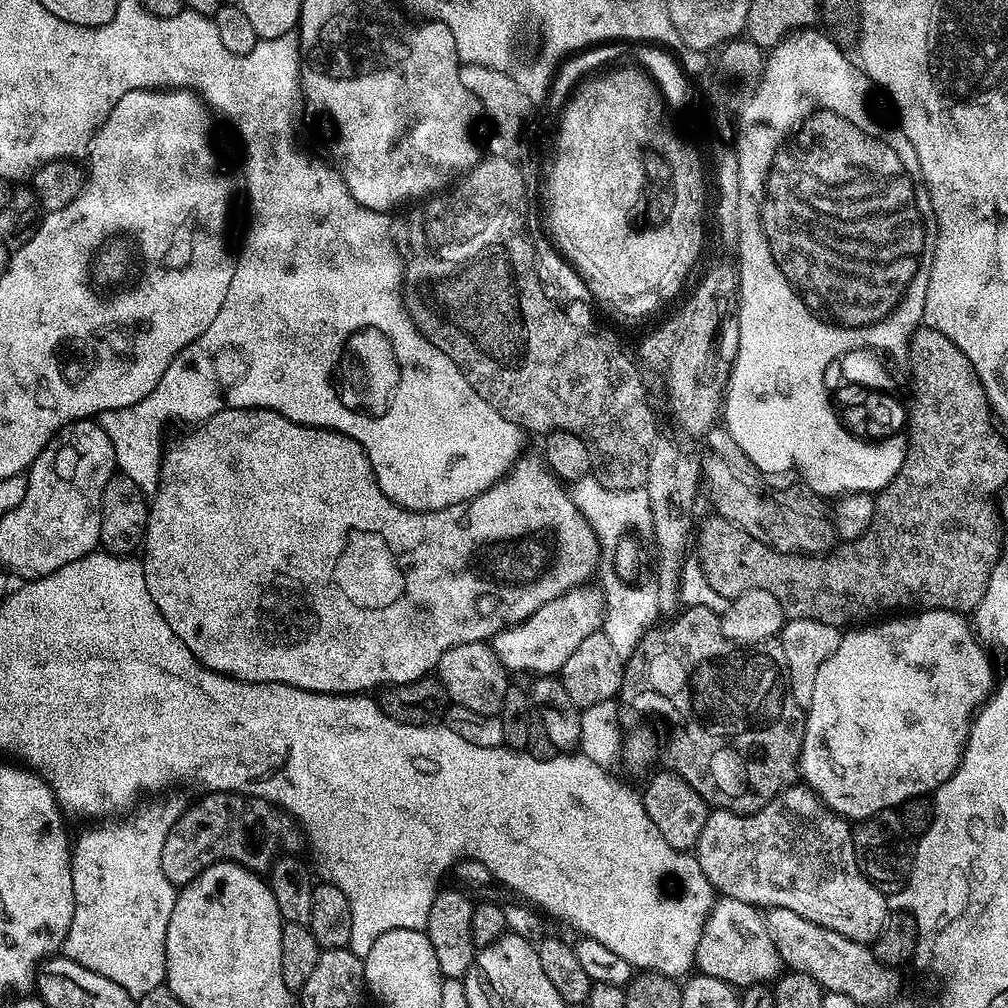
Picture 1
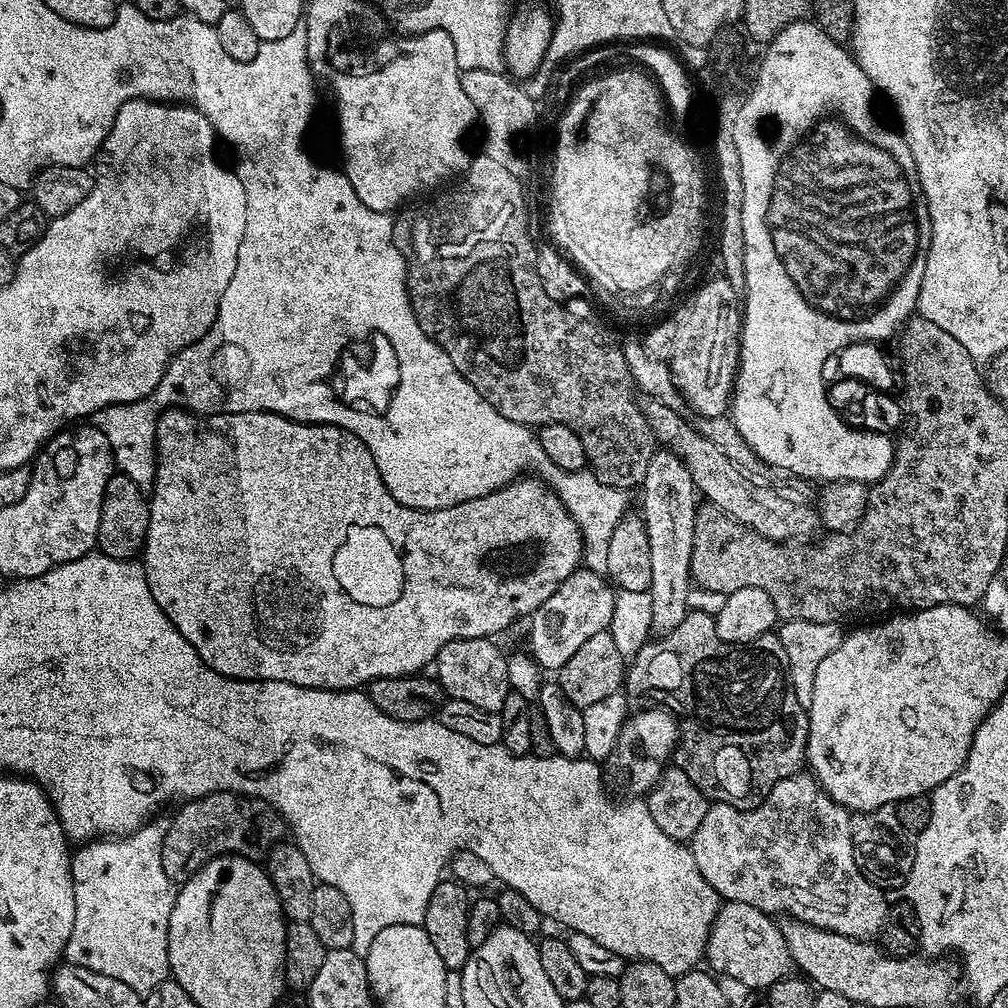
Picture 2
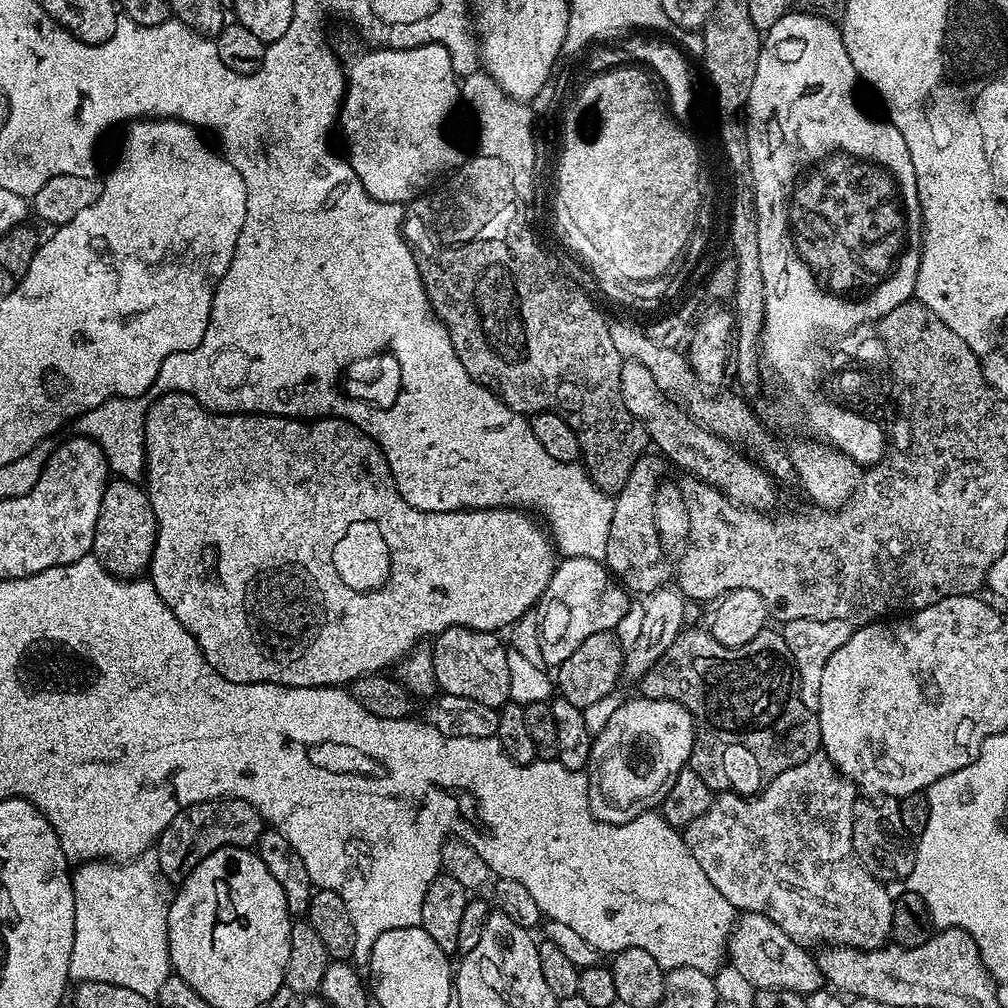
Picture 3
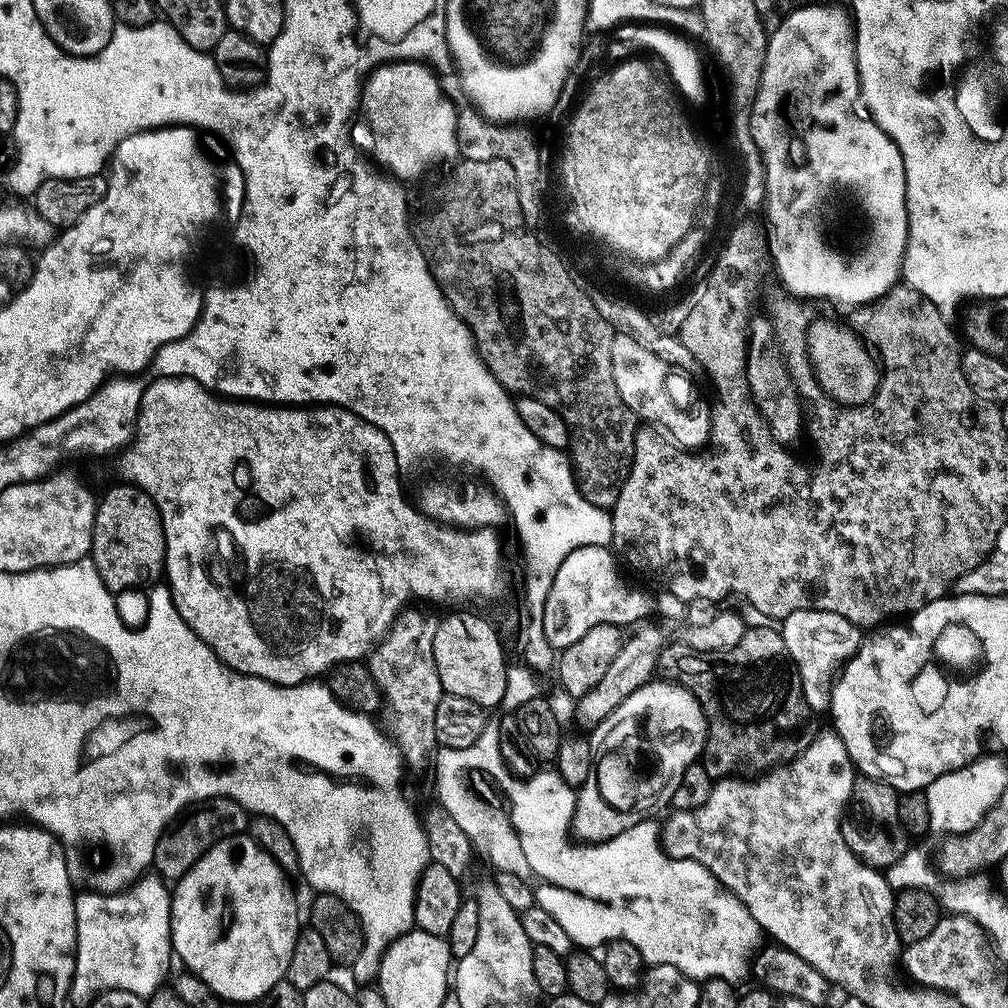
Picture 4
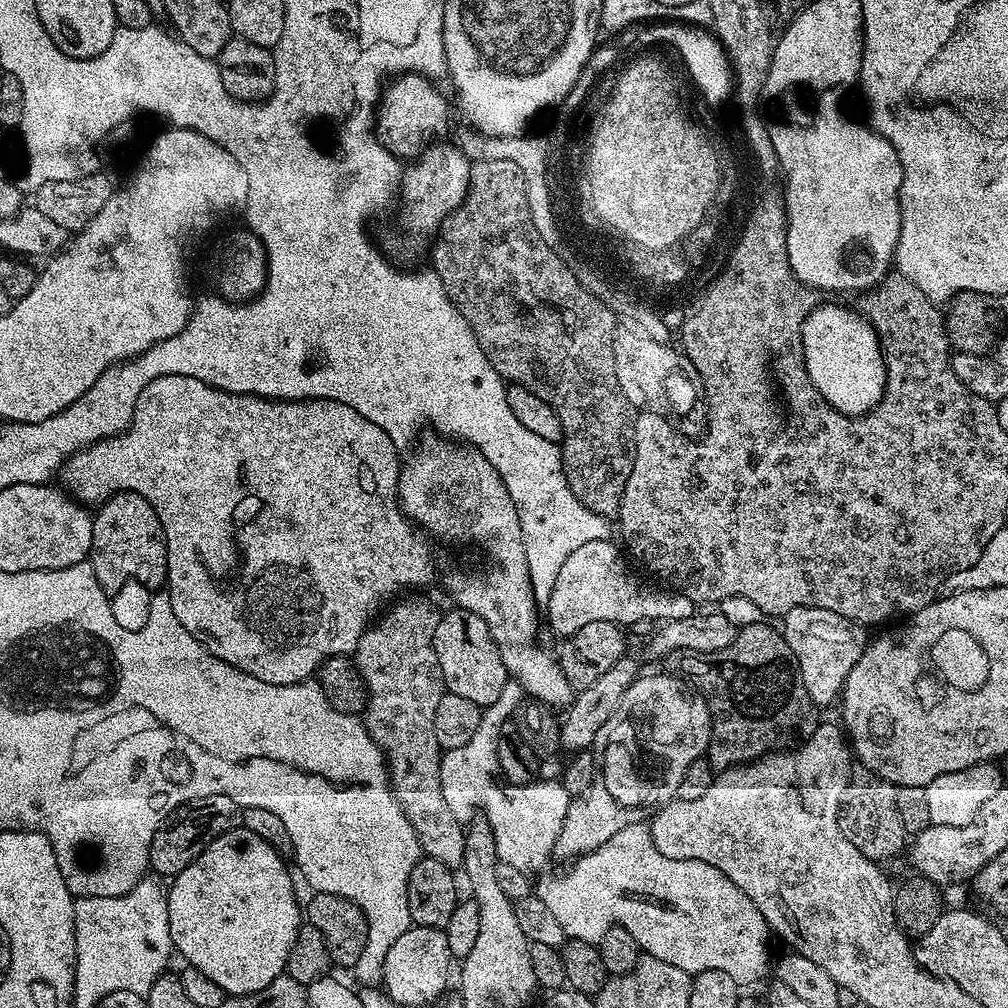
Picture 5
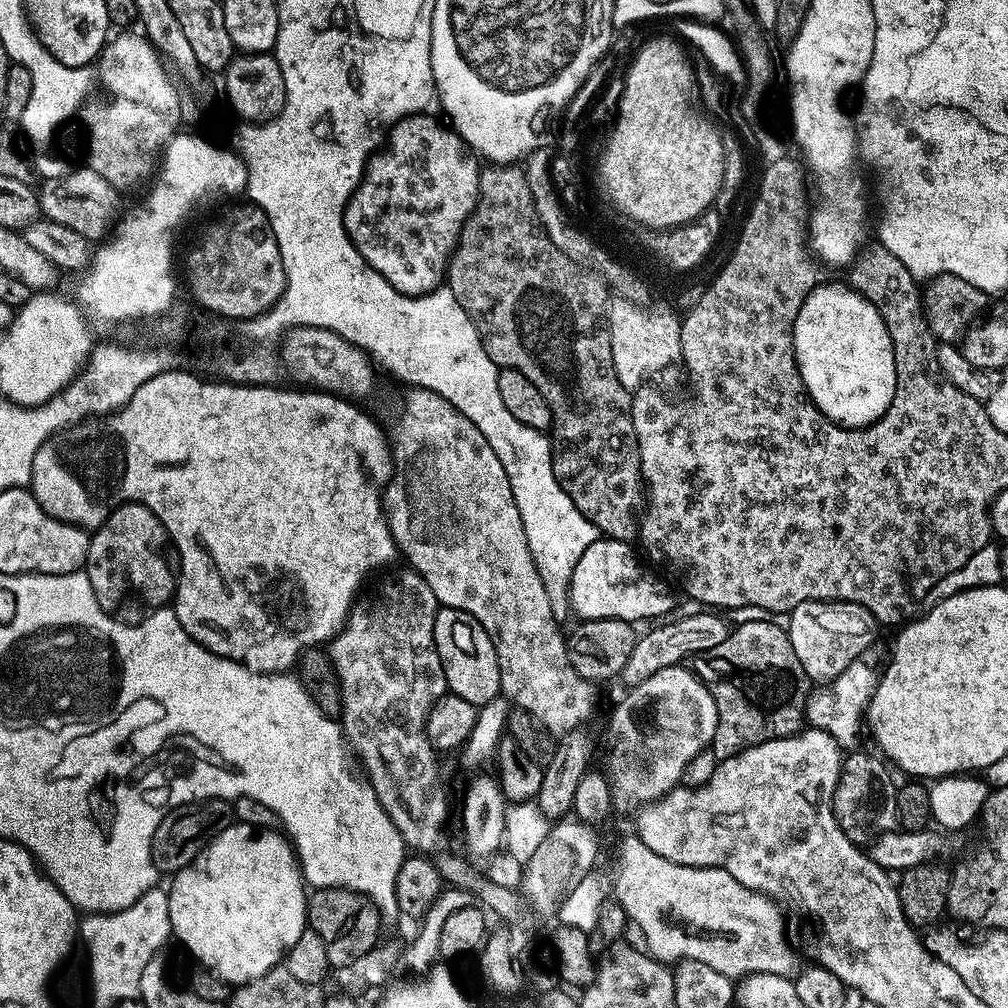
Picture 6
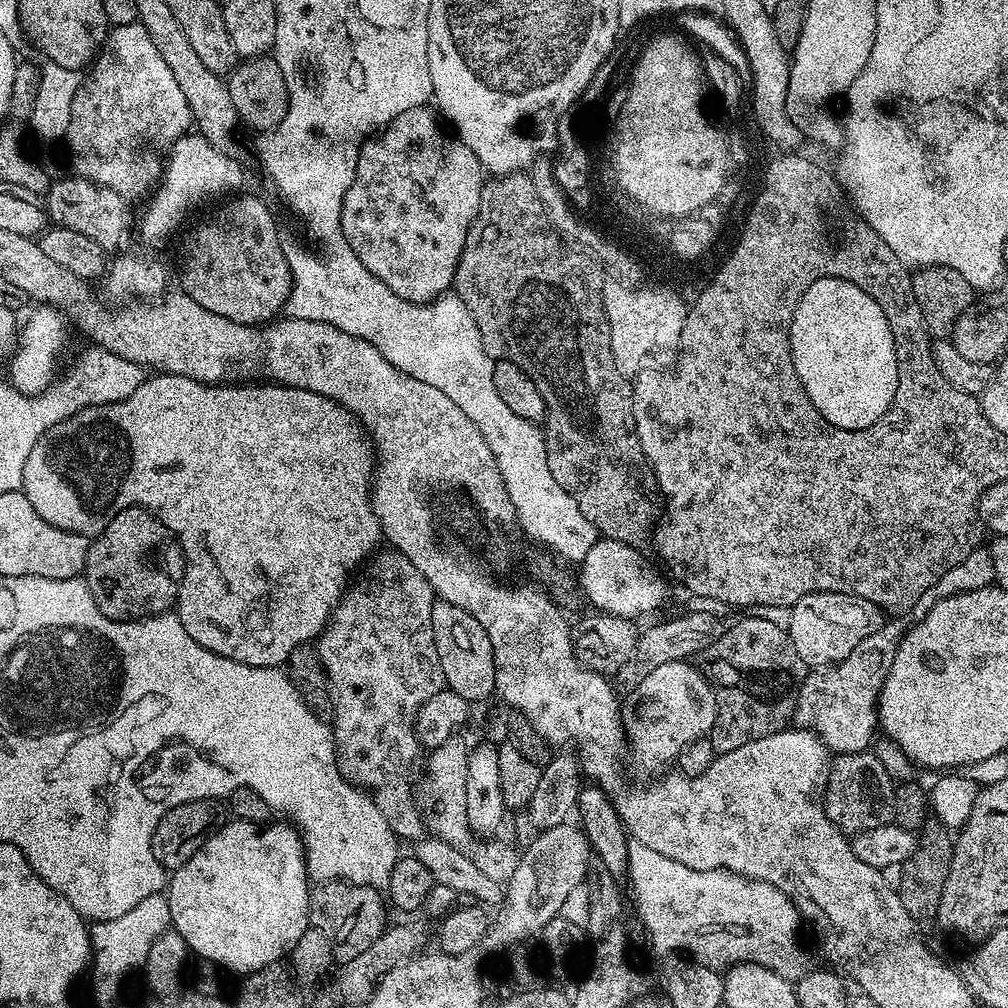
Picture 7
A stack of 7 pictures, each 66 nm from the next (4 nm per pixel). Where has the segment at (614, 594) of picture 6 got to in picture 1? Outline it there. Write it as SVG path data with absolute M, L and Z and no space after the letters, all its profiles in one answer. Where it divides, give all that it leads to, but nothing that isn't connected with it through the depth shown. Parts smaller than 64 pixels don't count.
M581 586L566 595L548 602L520 624L509 625L493 637L491 646L504 668L511 673L532 672L537 675L555 675L566 664L575 647L599 631L604 620L603 593L591 587Z

